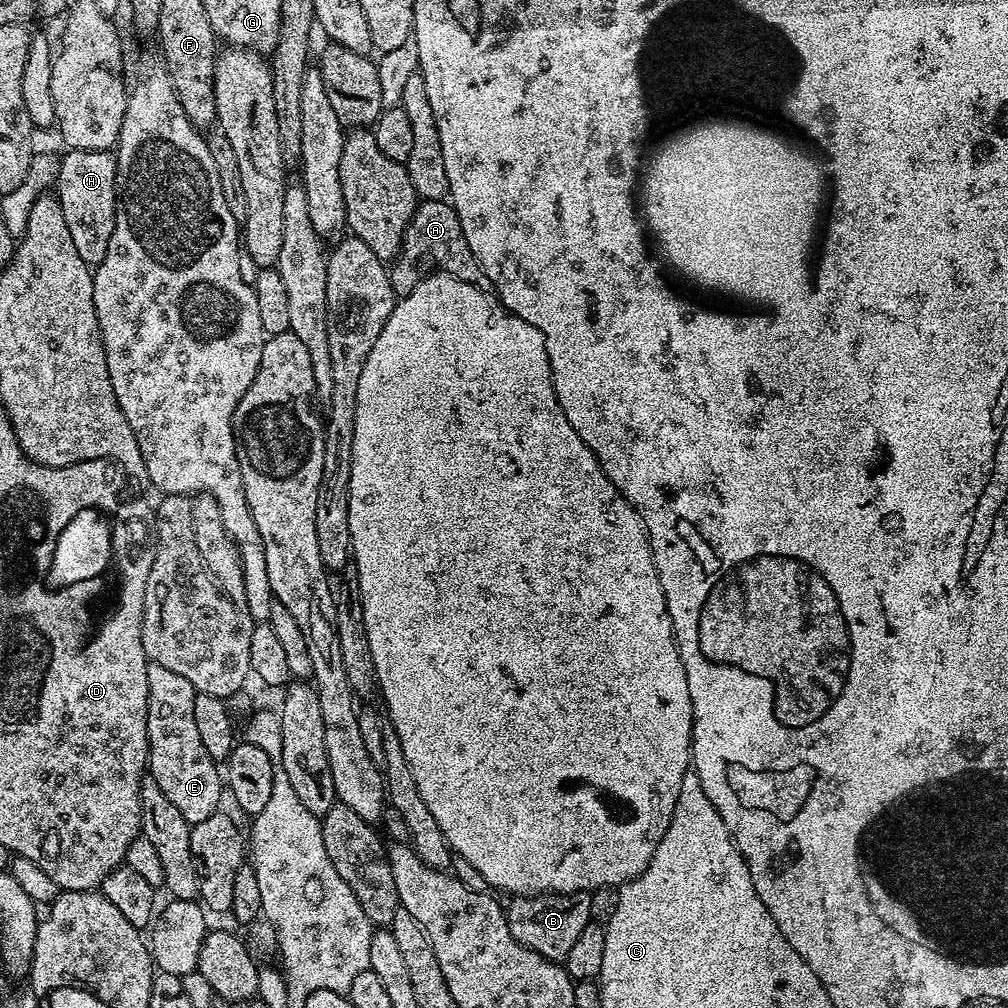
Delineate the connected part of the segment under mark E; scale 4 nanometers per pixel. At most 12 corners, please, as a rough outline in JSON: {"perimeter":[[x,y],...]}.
{"perimeter":[[149,663],[147,775],[189,826],[221,807],[197,690]]}

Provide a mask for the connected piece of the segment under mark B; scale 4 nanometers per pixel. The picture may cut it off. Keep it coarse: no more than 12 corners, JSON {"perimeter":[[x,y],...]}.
{"perimeter":[[587,892],[515,897],[510,934],[562,962],[593,923]]}

